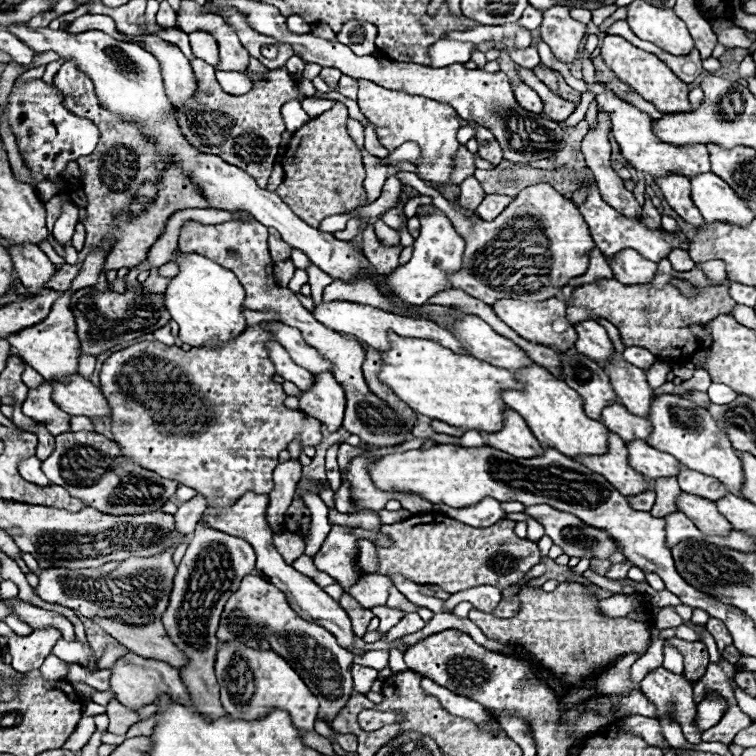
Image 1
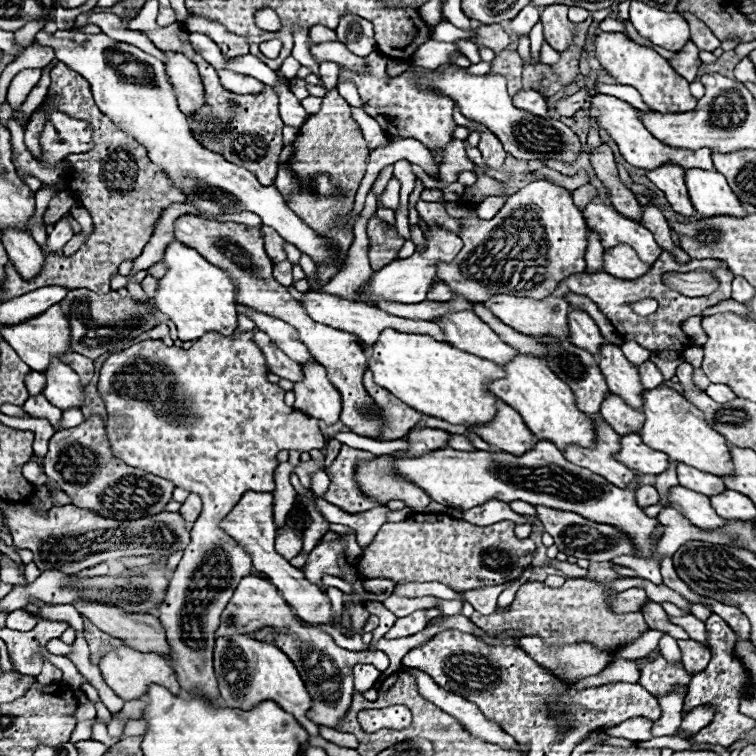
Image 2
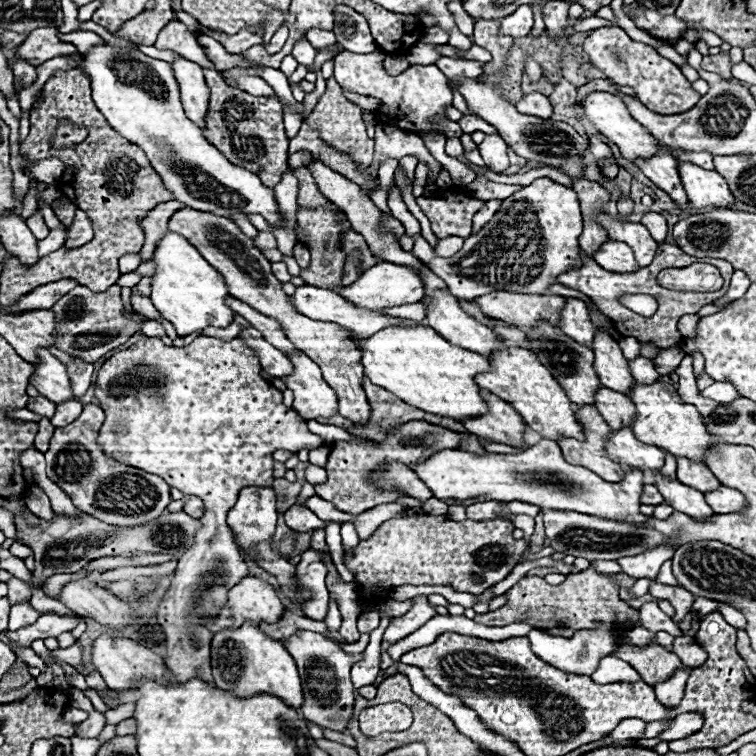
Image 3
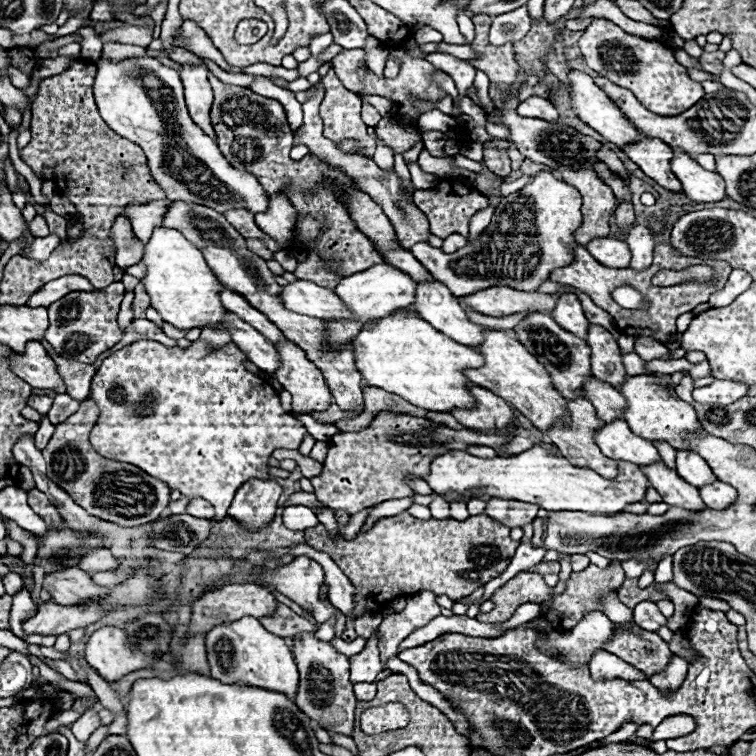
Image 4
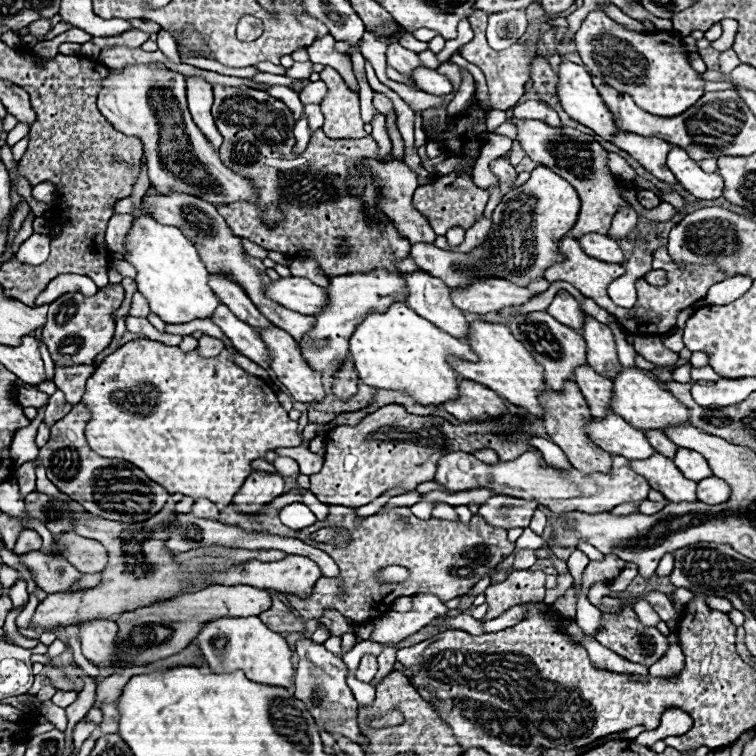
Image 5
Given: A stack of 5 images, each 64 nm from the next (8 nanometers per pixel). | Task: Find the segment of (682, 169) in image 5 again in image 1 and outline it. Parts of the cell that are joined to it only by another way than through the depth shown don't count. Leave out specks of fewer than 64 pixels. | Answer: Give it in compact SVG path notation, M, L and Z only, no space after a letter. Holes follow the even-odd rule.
M714 172L696 174L690 178L690 184L692 200L706 222L722 220L748 226L748 222L754 218L748 202L738 198L736 192Z

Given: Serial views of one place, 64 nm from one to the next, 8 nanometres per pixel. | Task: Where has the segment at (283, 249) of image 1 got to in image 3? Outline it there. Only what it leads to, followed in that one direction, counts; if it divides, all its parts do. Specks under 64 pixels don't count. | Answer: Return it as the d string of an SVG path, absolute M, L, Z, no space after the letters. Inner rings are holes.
M260 231L258 236L254 238L254 246L256 246L270 262L280 262L280 260L282 260L282 254L278 252L276 242L274 242L274 236L272 236L270 231Z

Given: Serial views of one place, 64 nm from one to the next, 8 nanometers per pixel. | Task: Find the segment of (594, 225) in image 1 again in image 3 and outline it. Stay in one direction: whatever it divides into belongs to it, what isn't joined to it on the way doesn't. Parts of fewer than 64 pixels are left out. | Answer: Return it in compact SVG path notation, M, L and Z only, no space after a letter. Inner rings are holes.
M600 214L598 216L598 222L606 226L608 240L626 242L634 250L634 256L636 256L638 266L648 266L654 260L658 242L650 236L650 232L646 230L644 224L624 222L624 220L612 218L608 214Z

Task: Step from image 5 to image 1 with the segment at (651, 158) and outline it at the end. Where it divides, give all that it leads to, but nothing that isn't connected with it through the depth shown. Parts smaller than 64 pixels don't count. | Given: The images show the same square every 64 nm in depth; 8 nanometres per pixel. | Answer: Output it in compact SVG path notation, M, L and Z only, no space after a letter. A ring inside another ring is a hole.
M666 174L654 176L654 182L660 186L666 202L692 226L702 226L704 218L696 210L690 198L690 180L682 174Z

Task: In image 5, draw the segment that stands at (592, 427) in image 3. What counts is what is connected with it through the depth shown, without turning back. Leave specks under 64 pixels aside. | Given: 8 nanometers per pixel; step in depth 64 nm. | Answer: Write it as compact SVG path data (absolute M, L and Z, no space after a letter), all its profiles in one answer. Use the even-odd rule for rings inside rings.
M566 380L562 392L556 392L556 390L540 392L540 404L544 408L544 426L546 426L548 436L554 440L554 444L558 444L564 450L564 454L568 456L568 460L572 462L572 466L576 470L580 470L584 476L588 476L592 472L610 470L610 466L612 466L610 454L604 452L600 446L596 446L592 440L588 440L588 436L586 436L584 418L590 418L590 410L574 380Z

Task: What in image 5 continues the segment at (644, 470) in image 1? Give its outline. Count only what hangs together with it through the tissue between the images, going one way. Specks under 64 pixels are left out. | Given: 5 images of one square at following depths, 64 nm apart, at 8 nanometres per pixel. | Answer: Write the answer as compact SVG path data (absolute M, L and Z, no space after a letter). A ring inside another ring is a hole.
M608 412L604 418L590 418L584 428L588 438L610 454L620 454L628 460L648 458L648 454L654 454L654 448L648 444L644 432L634 430L614 412Z

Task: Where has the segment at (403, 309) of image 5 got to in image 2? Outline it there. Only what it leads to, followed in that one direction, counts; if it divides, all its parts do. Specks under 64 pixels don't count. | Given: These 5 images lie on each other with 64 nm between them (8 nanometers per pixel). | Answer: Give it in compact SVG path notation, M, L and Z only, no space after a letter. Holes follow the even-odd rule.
M392 328L382 330L370 346L368 368L374 374L374 382L390 390L404 404L422 414L464 426L484 424L494 418L496 396L488 394L484 382L504 376L504 370L490 360L438 342L428 334L408 334Z

